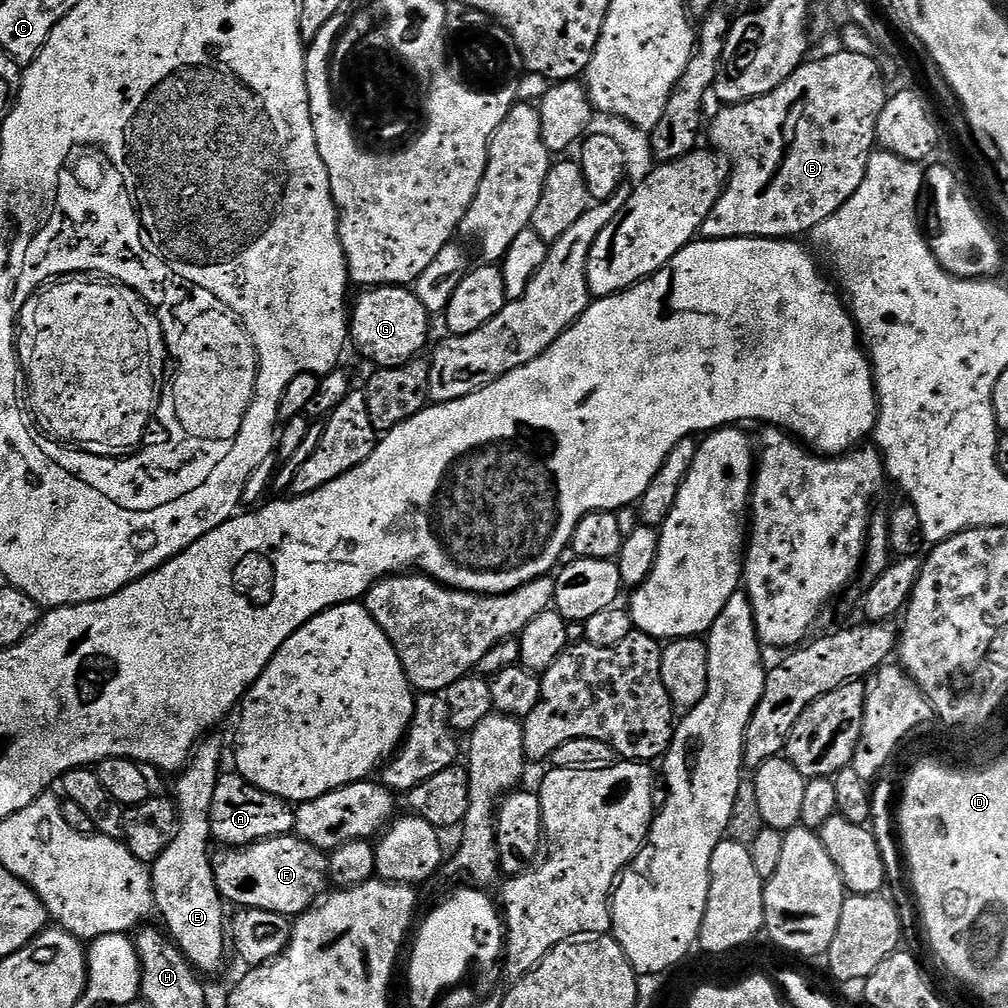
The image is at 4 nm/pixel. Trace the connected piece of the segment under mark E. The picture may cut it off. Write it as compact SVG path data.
M212 734L197 744L191 760L180 769L175 777L176 833L166 850L150 865L155 911L158 916L160 912L168 935L200 974L218 971L224 964L224 948L226 952L226 901L214 882L213 853L208 852L208 844L213 843L214 790L222 774L220 759L223 756L224 744Z

